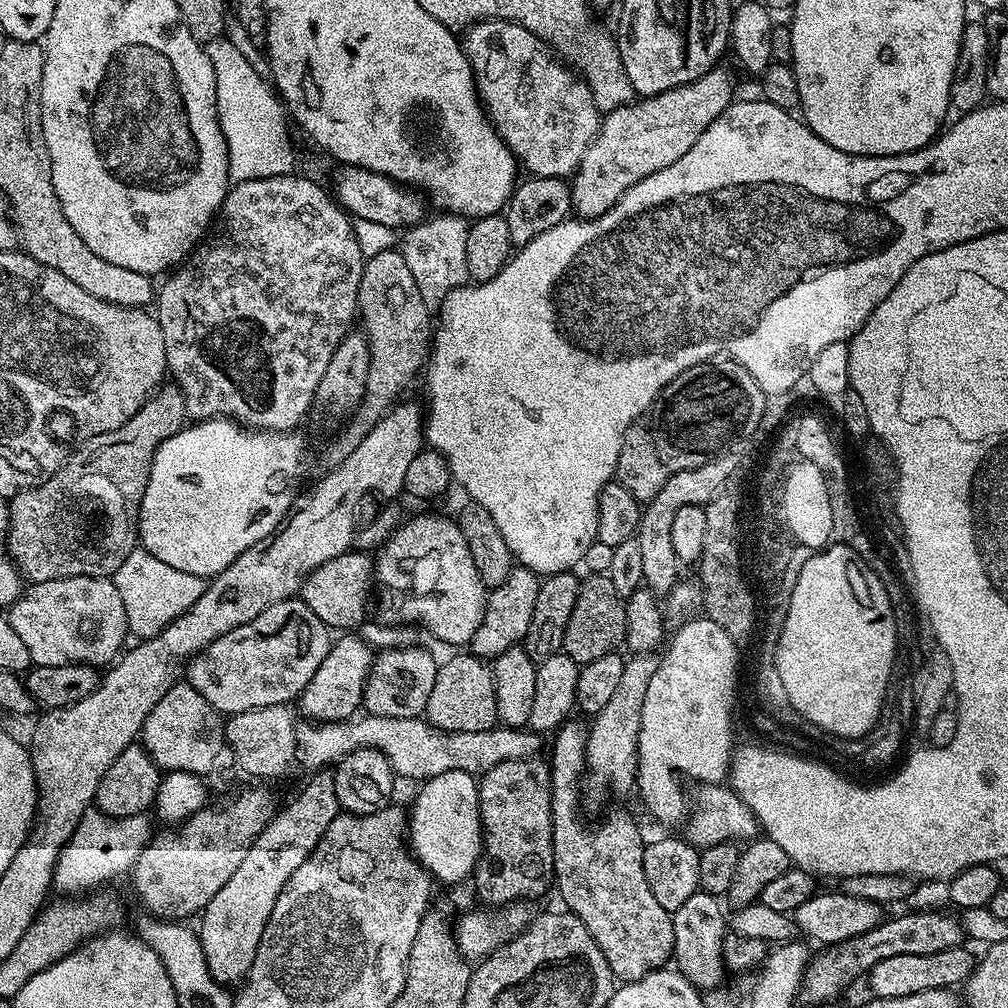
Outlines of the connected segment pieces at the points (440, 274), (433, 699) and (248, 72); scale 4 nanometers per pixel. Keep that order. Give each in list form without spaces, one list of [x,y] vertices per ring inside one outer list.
[[[443,213],[437,217],[421,221],[407,229],[400,240],[398,250],[403,254],[406,266],[418,283],[422,300],[429,310],[439,309],[444,300],[454,291],[463,287],[467,281],[466,243],[468,235],[467,219],[452,213]]]
[[[452,656],[435,669],[428,704],[423,710],[428,723],[443,732],[486,730],[498,724],[496,714],[496,677],[493,669],[479,656]]]
[[[226,38],[219,40],[212,40],[209,44],[204,45],[204,53],[210,58],[210,66],[214,66],[214,74],[216,75],[216,109],[218,110],[218,122],[220,123],[220,129],[224,135],[224,141],[228,147],[228,175],[233,181],[238,180],[257,180],[258,178],[274,178],[275,176],[286,176],[293,171],[292,168],[296,164],[296,148],[292,145],[292,132],[288,129],[290,125],[289,117],[286,115],[286,109],[278,99],[277,93],[273,90],[273,87],[269,84],[267,79],[264,80],[260,77],[257,65],[251,64],[242,54],[242,50],[238,50],[238,46],[234,46],[234,42],[230,42]]]

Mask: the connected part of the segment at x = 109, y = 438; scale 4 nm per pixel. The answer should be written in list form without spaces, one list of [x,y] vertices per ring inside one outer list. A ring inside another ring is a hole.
[[[165,382],[152,393],[152,397],[118,430],[103,432],[97,436],[89,436],[83,441],[84,445],[76,453],[67,457],[66,463],[58,469],[49,480],[43,480],[36,488],[28,488],[25,492],[15,493],[8,500],[8,554],[12,557],[21,577],[32,584],[41,584],[47,580],[61,580],[62,578],[74,578],[75,576],[106,576],[115,577],[118,566],[130,558],[130,554],[138,547],[138,521],[140,519],[140,503],[142,494],[146,494],[146,482],[150,478],[150,466],[158,446],[166,438],[178,434],[186,426],[189,419],[186,410],[186,402],[180,388],[174,382]]]

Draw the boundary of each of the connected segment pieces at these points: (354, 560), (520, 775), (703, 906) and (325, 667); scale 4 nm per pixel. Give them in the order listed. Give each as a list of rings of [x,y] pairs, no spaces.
[[[356,551],[343,552],[338,558],[330,558],[330,562],[315,568],[304,579],[298,593],[299,599],[304,600],[332,630],[352,630],[366,620],[364,611],[368,608],[368,595],[372,588],[374,592],[374,560],[371,555],[368,557],[366,553]]]
[[[543,759],[498,762],[479,777],[484,851],[474,881],[485,905],[503,906],[540,896],[554,884],[552,773]]]
[[[698,890],[690,896],[672,915],[674,926],[673,961],[677,971],[681,972],[698,990],[714,990],[726,973],[726,942],[722,932],[726,930],[726,916],[720,908],[721,901],[709,892]]]
[[[358,634],[341,636],[344,637],[341,640],[339,637],[333,643],[330,654],[326,654],[322,666],[318,666],[314,678],[310,678],[306,690],[302,690],[302,694],[298,697],[299,711],[313,722],[351,720],[364,702],[364,687],[372,669],[374,648]]]

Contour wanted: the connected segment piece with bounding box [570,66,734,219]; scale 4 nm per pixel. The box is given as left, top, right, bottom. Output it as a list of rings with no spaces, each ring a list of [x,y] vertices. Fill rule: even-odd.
[[[717,66],[694,82],[680,84],[657,96],[633,99],[607,113],[600,121],[600,132],[570,180],[575,215],[579,219],[596,219],[612,208],[637,180],[674,166],[702,138],[702,130],[733,102],[732,76],[724,66]]]

